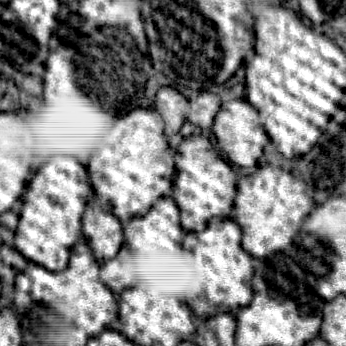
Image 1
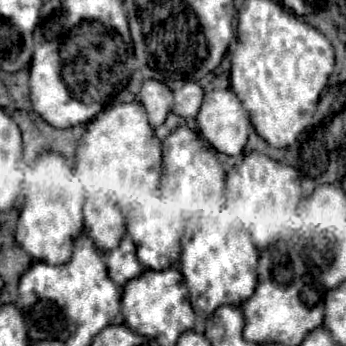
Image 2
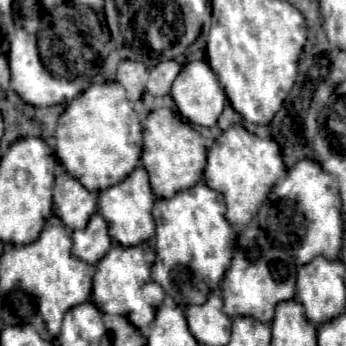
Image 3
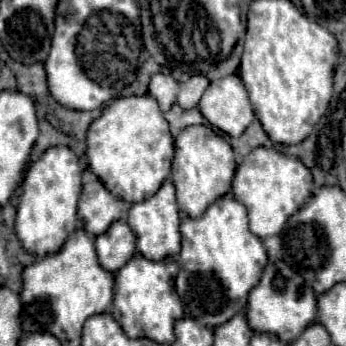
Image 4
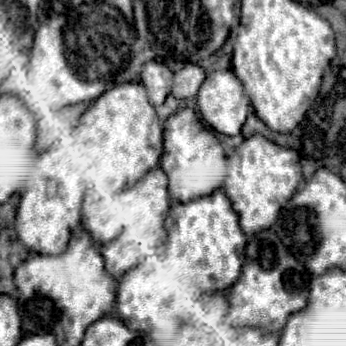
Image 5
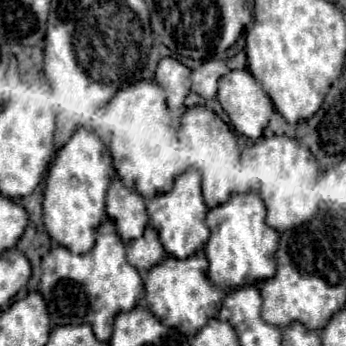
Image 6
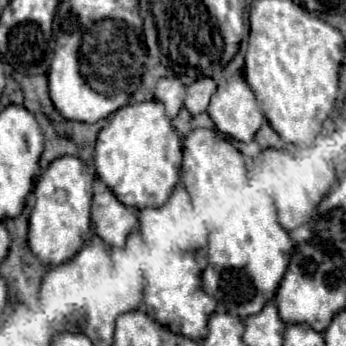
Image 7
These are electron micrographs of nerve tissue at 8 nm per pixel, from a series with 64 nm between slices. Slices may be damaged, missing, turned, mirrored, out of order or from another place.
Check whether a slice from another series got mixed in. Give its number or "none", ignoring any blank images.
none

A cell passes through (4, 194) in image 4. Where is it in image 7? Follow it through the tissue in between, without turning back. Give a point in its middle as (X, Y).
(4, 159)

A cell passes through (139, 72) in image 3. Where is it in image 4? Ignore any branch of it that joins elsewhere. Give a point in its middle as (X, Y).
(163, 88)

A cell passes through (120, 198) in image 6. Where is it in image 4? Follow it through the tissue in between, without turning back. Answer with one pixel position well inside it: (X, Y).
(98, 209)

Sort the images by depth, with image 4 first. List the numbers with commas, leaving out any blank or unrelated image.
4, 7, 3, 5, 2, 1, 6

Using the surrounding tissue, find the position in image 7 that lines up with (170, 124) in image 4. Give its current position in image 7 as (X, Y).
(179, 129)

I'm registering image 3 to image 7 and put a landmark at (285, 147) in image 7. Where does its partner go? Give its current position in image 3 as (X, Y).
(247, 128)

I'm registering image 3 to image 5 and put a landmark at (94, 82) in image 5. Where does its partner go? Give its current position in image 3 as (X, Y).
(69, 82)

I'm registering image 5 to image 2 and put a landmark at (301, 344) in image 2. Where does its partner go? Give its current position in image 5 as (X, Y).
(283, 327)

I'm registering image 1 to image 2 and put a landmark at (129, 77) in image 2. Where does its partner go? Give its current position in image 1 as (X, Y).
(145, 86)

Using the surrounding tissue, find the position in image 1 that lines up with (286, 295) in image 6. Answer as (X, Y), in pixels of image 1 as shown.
(258, 321)

